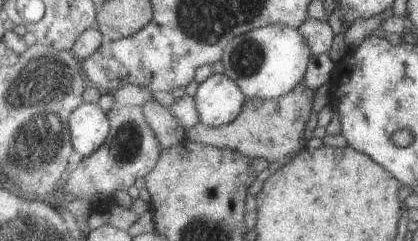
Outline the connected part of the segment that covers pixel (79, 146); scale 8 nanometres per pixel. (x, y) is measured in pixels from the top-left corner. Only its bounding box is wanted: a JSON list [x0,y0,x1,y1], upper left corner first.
[70,104,111,157]

